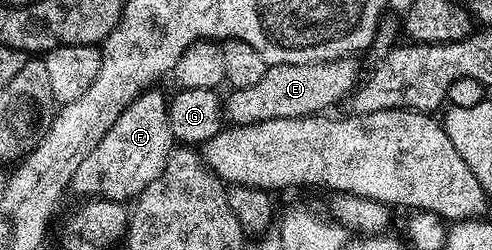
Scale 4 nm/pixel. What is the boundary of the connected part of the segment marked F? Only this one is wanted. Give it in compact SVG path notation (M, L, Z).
M158 88L144 89L132 100L128 109L124 109L122 115L118 115L114 127L110 127L110 131L106 131L102 143L98 143L98 147L94 147L94 151L90 151L90 155L86 155L86 159L82 159L82 167L78 167L72 180L71 188L73 190L77 189L78 192L84 193L80 195L104 197L107 201L128 203L139 197L141 191L146 187L150 187L150 183L154 183L154 179L158 179L158 175L162 175L162 167L174 148L174 138L168 126L169 98L163 97L156 89Z

